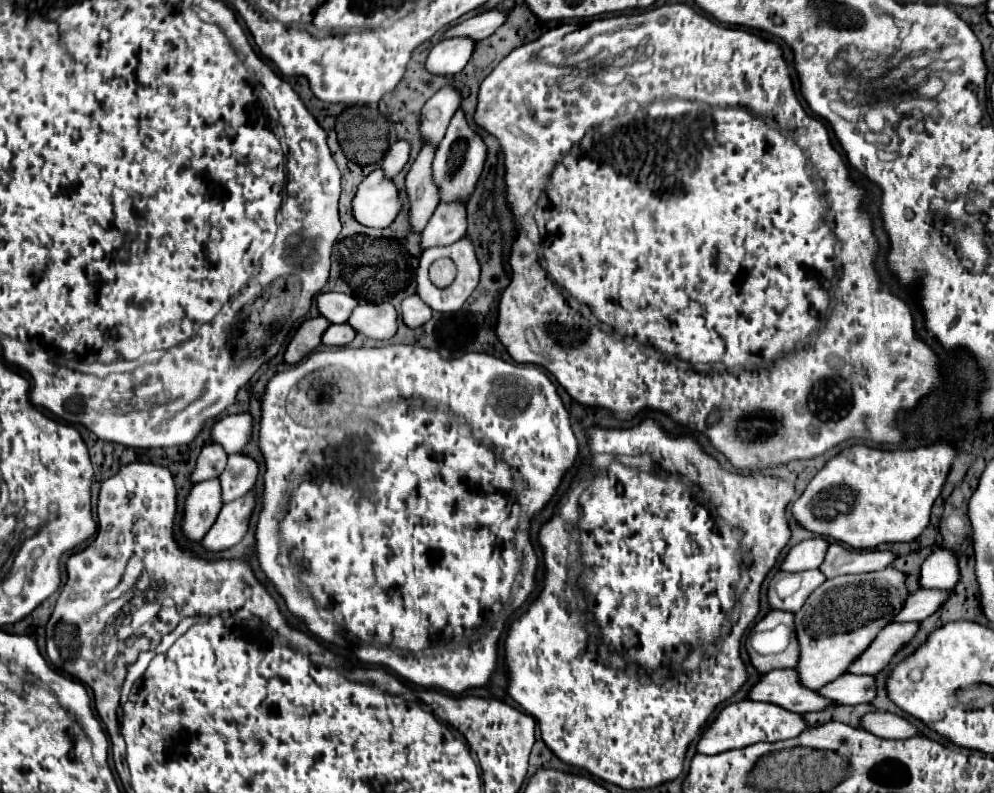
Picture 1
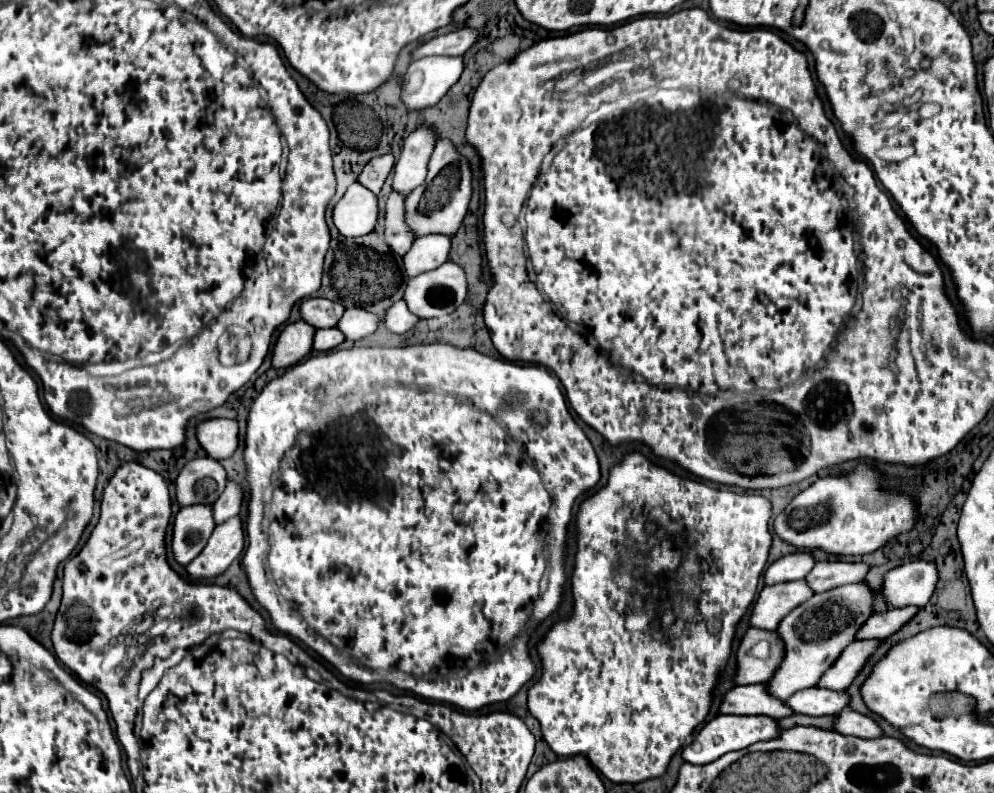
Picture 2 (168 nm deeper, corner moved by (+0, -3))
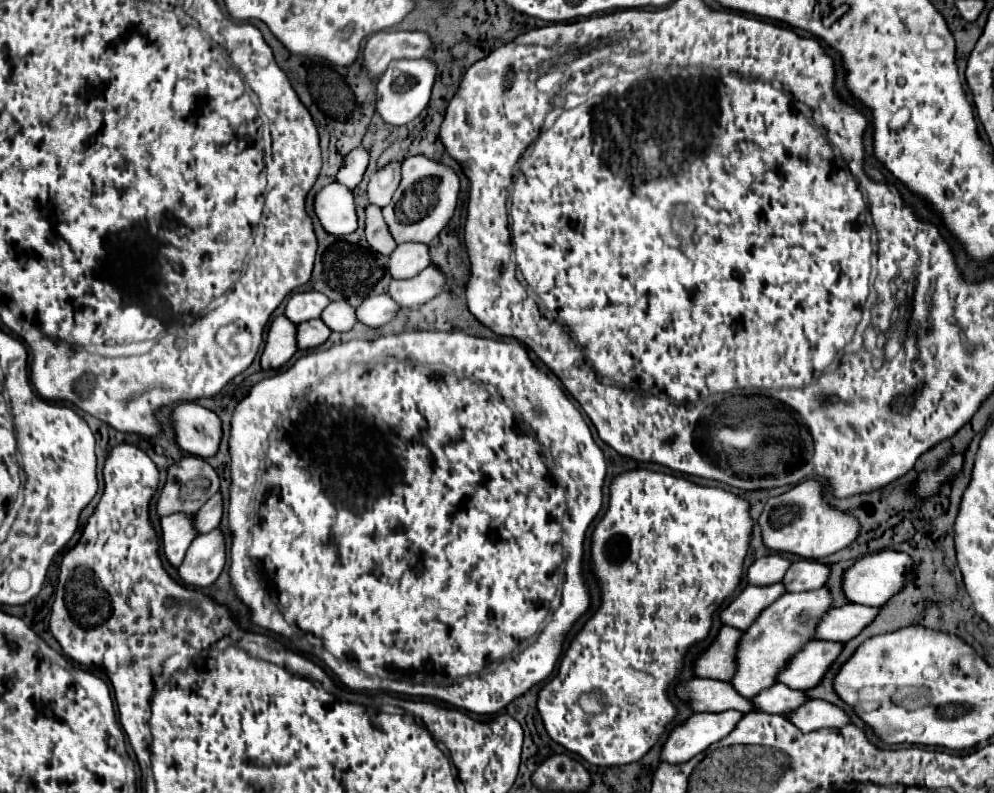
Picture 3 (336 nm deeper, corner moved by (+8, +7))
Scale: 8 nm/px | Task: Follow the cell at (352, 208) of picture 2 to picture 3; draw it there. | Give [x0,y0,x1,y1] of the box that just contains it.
[313,182,357,236]

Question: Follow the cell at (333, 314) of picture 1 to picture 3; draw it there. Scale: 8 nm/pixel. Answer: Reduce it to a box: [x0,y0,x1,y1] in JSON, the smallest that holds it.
[285,292,331,324]

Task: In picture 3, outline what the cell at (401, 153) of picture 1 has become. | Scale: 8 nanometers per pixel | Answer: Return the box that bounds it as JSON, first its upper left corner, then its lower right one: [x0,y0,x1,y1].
[335,148,369,190]

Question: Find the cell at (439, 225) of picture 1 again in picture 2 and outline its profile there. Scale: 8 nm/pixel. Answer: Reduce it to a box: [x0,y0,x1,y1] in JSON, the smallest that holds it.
[403,234,451,278]

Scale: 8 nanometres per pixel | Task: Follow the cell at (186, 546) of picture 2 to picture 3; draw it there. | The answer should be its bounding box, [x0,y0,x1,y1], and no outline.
[161,514,197,566]

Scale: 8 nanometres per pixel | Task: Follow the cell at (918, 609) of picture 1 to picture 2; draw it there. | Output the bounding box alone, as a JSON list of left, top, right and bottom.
[857,606,921,638]

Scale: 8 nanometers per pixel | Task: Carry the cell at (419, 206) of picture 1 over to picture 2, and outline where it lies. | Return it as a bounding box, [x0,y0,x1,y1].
[385,192,415,254]

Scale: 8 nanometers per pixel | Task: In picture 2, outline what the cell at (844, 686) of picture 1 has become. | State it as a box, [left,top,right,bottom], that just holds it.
[787,688,851,716]

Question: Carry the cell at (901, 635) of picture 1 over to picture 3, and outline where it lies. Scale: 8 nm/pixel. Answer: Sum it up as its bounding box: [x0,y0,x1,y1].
[777,640,843,690]

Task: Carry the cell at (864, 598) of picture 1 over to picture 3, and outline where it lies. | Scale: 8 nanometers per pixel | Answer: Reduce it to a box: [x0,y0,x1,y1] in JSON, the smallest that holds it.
[729,588,831,698]

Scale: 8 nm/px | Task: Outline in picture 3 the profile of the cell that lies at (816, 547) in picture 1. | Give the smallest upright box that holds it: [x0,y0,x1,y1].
[747,554,791,586]

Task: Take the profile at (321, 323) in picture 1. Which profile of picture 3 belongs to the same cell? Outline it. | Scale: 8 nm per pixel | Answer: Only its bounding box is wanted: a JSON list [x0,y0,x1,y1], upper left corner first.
[261,316,297,370]

